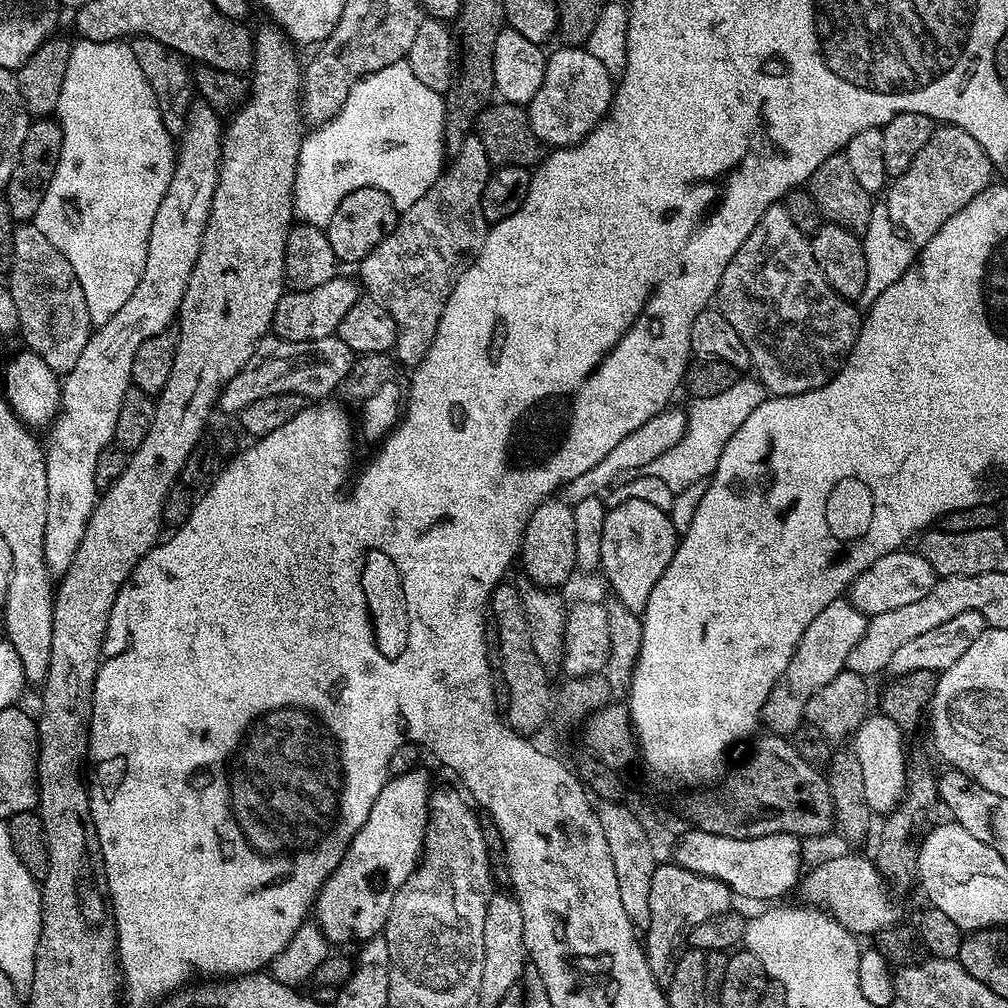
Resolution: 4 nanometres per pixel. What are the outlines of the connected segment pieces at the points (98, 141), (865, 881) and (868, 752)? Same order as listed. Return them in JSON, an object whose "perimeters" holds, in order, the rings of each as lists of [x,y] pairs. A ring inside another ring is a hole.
{"perimeters":[[[[80,40],[73,43],[70,66],[66,66],[66,78],[62,78],[62,94],[58,98],[55,115],[62,126],[62,150],[58,158],[58,166],[54,170],[54,178],[46,190],[46,198],[42,198],[42,206],[38,206],[38,214],[34,223],[64,255],[66,262],[70,262],[70,266],[82,286],[82,294],[86,294],[86,306],[90,310],[92,323],[99,326],[110,322],[110,318],[114,318],[114,314],[118,314],[118,310],[122,310],[122,306],[126,306],[126,298],[130,298],[130,294],[134,294],[134,286],[138,286],[138,282],[142,278],[142,270],[146,266],[146,258],[148,257],[150,226],[154,226],[154,214],[158,214],[158,206],[170,186],[172,170],[176,163],[174,137],[168,133],[162,122],[162,114],[158,110],[154,90],[150,86],[150,82],[146,82],[146,74],[142,74],[142,66],[138,66],[138,58],[134,58],[131,47],[120,40],[111,40],[110,42]]],[[[832,856],[807,876],[808,873],[802,880],[803,899],[809,905],[824,909],[857,938],[875,937],[876,933],[891,928],[901,919],[900,908],[888,893],[889,885],[869,857],[867,860],[864,856]]],[[[876,714],[869,715],[868,719],[862,722],[862,726],[854,734],[854,741],[856,740],[854,751],[859,764],[862,765],[862,779],[864,785],[866,785],[866,802],[873,813],[881,812],[881,814],[887,814],[892,812],[904,798],[906,791],[906,766],[908,765],[906,748],[904,752],[904,739],[906,739],[905,733],[889,716],[883,714],[877,714],[877,716]]]]}

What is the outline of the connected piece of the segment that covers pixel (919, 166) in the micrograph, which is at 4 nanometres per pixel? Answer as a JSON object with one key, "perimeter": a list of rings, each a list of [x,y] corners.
{"perimeter":[[[953,124],[937,127],[930,142],[918,150],[914,162],[910,162],[907,170],[891,181],[886,192],[890,218],[913,245],[922,246],[934,238],[934,234],[938,234],[938,230],[958,214],[958,210],[988,187],[993,179],[992,172],[994,165],[988,161],[986,150],[982,150],[966,130]]]}

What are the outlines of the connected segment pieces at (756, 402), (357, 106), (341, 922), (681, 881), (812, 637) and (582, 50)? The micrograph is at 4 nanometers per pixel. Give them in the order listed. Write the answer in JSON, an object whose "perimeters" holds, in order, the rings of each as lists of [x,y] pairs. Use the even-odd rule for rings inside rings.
{"perimeters":[[[[737,378],[734,386],[722,390],[722,394],[714,394],[710,398],[701,400],[693,399],[692,409],[687,409],[688,429],[684,432],[684,437],[666,454],[654,458],[650,462],[646,472],[655,478],[662,479],[670,486],[670,490],[675,493],[686,490],[695,484],[703,484],[711,477],[713,470],[718,466],[718,458],[722,458],[722,450],[726,450],[726,442],[734,438],[738,426],[762,406],[762,402],[769,399],[770,393],[759,379],[744,380]]],[[[404,60],[394,62],[374,74],[358,80],[350,90],[338,115],[330,121],[332,128],[332,168],[324,164],[301,162],[296,168],[294,212],[305,224],[327,229],[334,218],[334,210],[354,190],[377,188],[386,192],[394,202],[397,212],[403,213],[434,186],[434,182],[446,167],[444,146],[444,96],[425,86],[414,70]]],[[[417,766],[384,783],[362,830],[354,834],[342,862],[320,887],[314,901],[314,920],[333,945],[347,940],[363,942],[383,933],[396,892],[415,872],[424,851],[428,801],[434,788],[422,769]]],[[[669,862],[657,863],[654,878],[650,882],[650,926],[642,936],[644,953],[650,966],[650,974],[662,986],[667,986],[674,978],[674,966],[686,944],[686,934],[698,922],[714,918],[733,907],[734,893],[718,878],[694,874],[682,865]]],[[[841,598],[830,602],[814,622],[806,630],[790,666],[782,674],[782,678],[774,686],[770,698],[764,707],[763,719],[776,734],[792,734],[805,723],[808,703],[830,678],[845,671],[850,654],[862,642],[868,629],[869,617],[856,609],[847,599]]],[[[560,46],[557,52],[549,51],[547,57],[546,78],[542,78],[542,87],[528,103],[526,111],[541,144],[553,149],[570,148],[588,137],[608,115],[614,76],[584,46]]]]}

